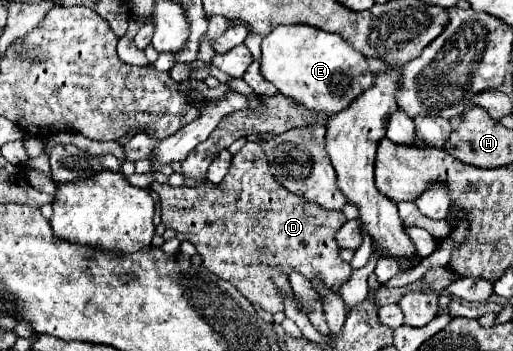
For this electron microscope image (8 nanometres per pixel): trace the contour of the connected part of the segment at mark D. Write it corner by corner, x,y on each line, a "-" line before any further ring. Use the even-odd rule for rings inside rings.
247,142
235,156
229,168
229,174
223,178
221,184
197,184
197,186
179,186
173,188
169,184
157,184
151,186
161,200
161,220
165,228
171,228
175,232
183,232
187,240
197,248
197,254
201,256
201,264
217,274
217,278
227,280
233,284
251,304
257,304
265,312
281,312
285,296
277,290
277,286
271,280
271,272
279,270
283,274
289,274
291,270
301,272
307,280
313,280
315,276
335,294
339,294
339,288
345,280
351,276
351,266
341,260
339,246
335,242
337,230
345,224
345,216
335,210
323,210
321,206
315,206
311,202
303,202
303,198
291,194
289,190
283,190
279,182
269,172
267,156
261,150
259,142

